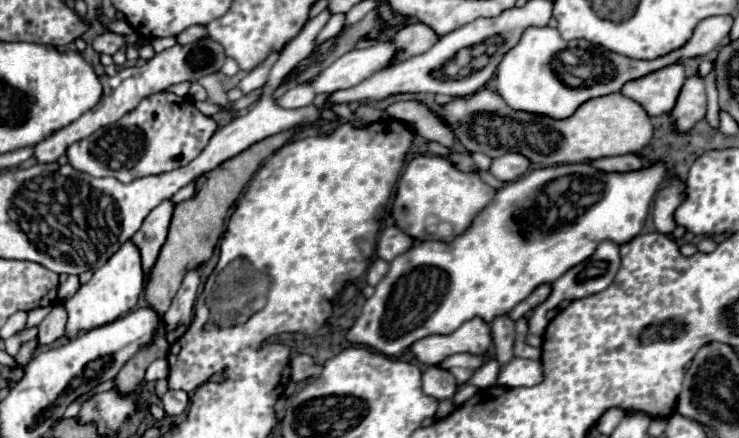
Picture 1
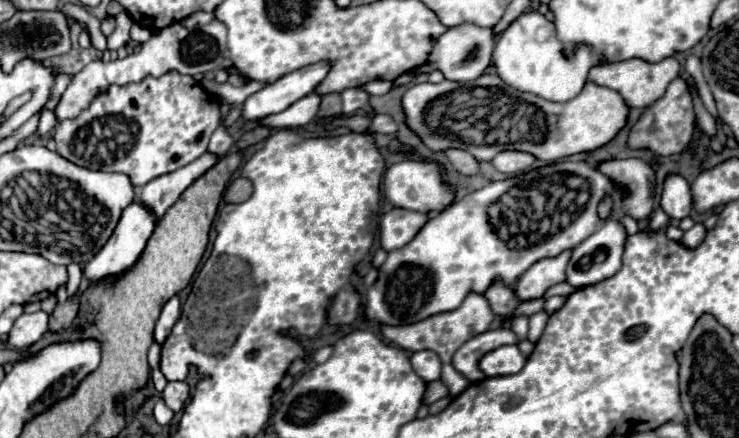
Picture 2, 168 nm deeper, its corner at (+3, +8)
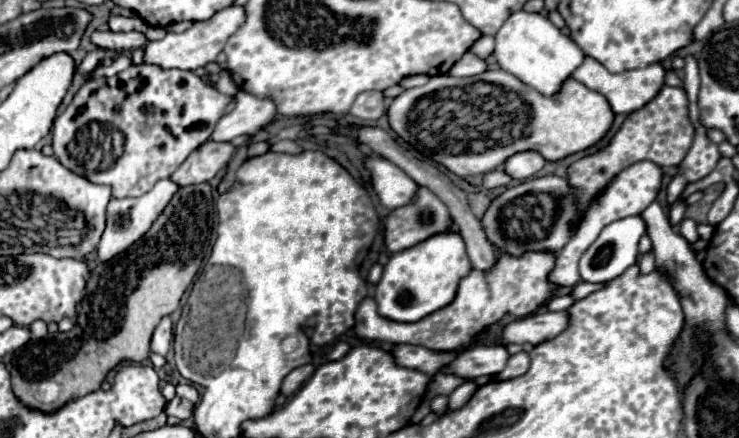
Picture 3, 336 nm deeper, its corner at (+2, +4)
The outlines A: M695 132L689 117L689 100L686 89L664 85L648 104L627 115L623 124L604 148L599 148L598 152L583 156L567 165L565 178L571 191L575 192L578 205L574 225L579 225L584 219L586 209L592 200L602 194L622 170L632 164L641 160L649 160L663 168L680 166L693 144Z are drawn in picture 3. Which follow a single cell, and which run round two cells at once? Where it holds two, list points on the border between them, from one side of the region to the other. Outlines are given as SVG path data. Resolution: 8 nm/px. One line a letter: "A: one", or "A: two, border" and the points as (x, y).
A: one

